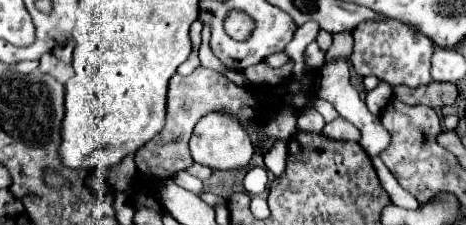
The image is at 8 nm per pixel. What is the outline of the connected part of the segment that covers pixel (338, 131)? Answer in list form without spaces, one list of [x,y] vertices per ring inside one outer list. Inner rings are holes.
[[[337,117],[335,121],[327,123],[323,127],[323,135],[329,139],[335,139],[335,141],[359,141],[361,139],[359,129],[351,123],[347,123],[347,119],[343,119],[343,117]]]

